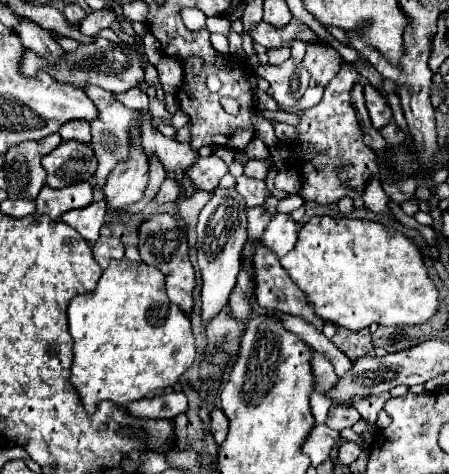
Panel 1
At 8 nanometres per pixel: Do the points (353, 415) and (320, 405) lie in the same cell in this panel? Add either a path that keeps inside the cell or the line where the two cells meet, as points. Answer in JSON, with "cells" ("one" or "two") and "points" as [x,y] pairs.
{"cells":"two","points":[[324,422],[327,419],[330,407],[332,407],[332,405]]}

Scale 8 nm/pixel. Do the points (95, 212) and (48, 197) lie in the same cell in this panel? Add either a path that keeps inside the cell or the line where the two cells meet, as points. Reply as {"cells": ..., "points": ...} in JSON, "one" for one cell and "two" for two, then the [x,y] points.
{"cells":"two","points":[[60,219],[60,217],[65,212],[89,206],[89,204],[91,204],[91,202],[94,202],[96,198]]}

